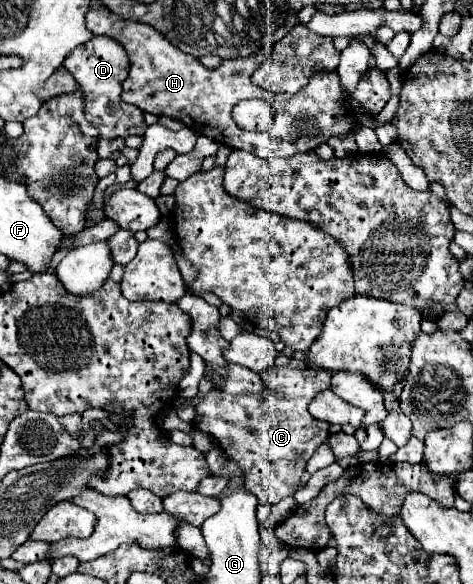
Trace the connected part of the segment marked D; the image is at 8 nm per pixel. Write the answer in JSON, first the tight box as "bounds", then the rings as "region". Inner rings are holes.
{"bounds":[64,36,148,140],"region":[[[94,36],[90,42],[70,52],[68,58],[64,60],[64,66],[80,84],[80,90],[84,94],[84,116],[90,124],[98,126],[100,138],[112,140],[112,138],[126,138],[134,134],[144,136],[148,126],[144,122],[142,110],[122,102],[120,98],[122,82],[126,80],[130,70],[130,62],[122,46],[118,46],[114,40],[106,36]]]}

